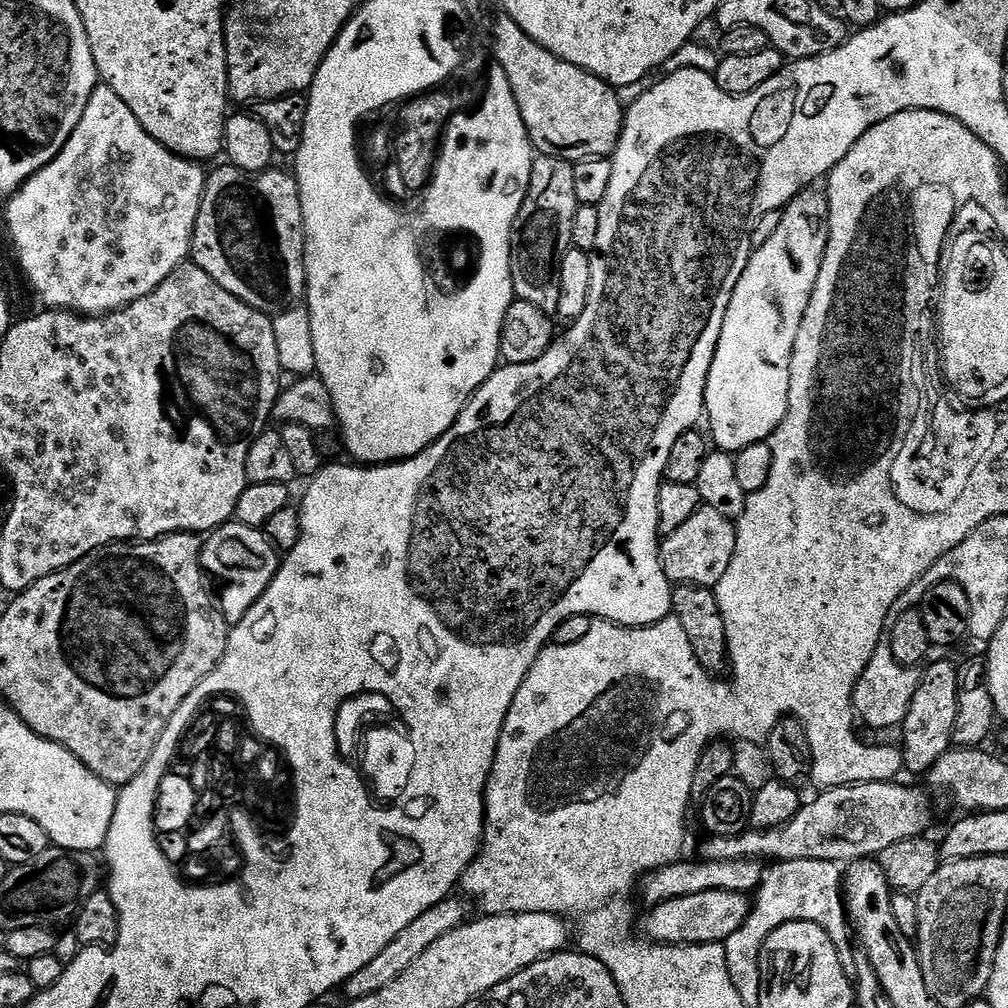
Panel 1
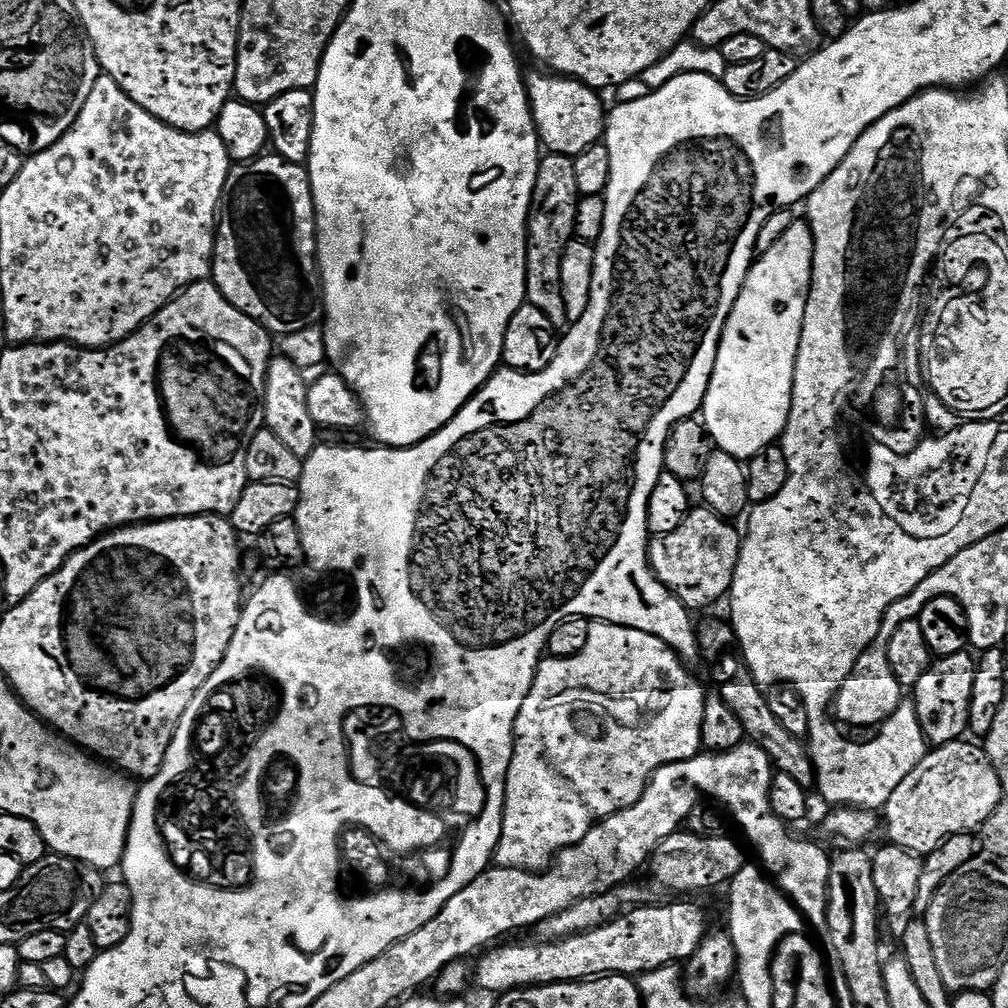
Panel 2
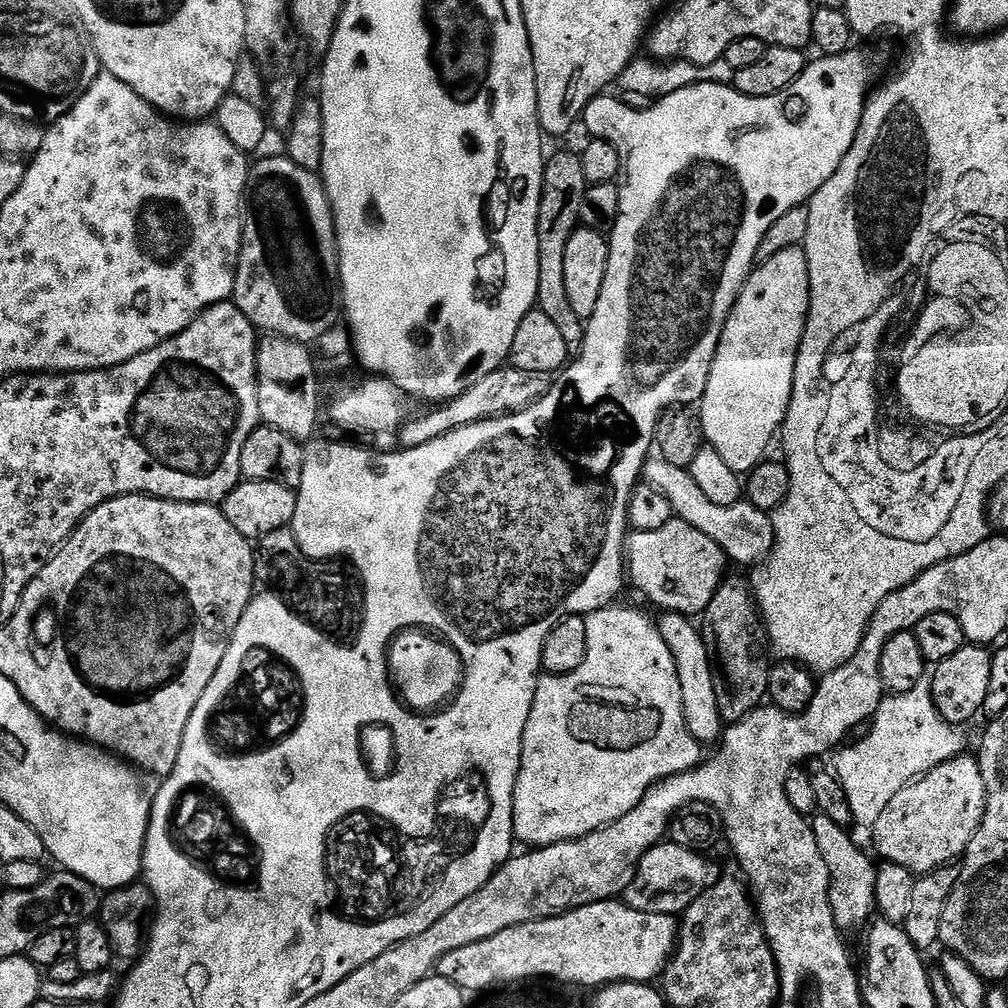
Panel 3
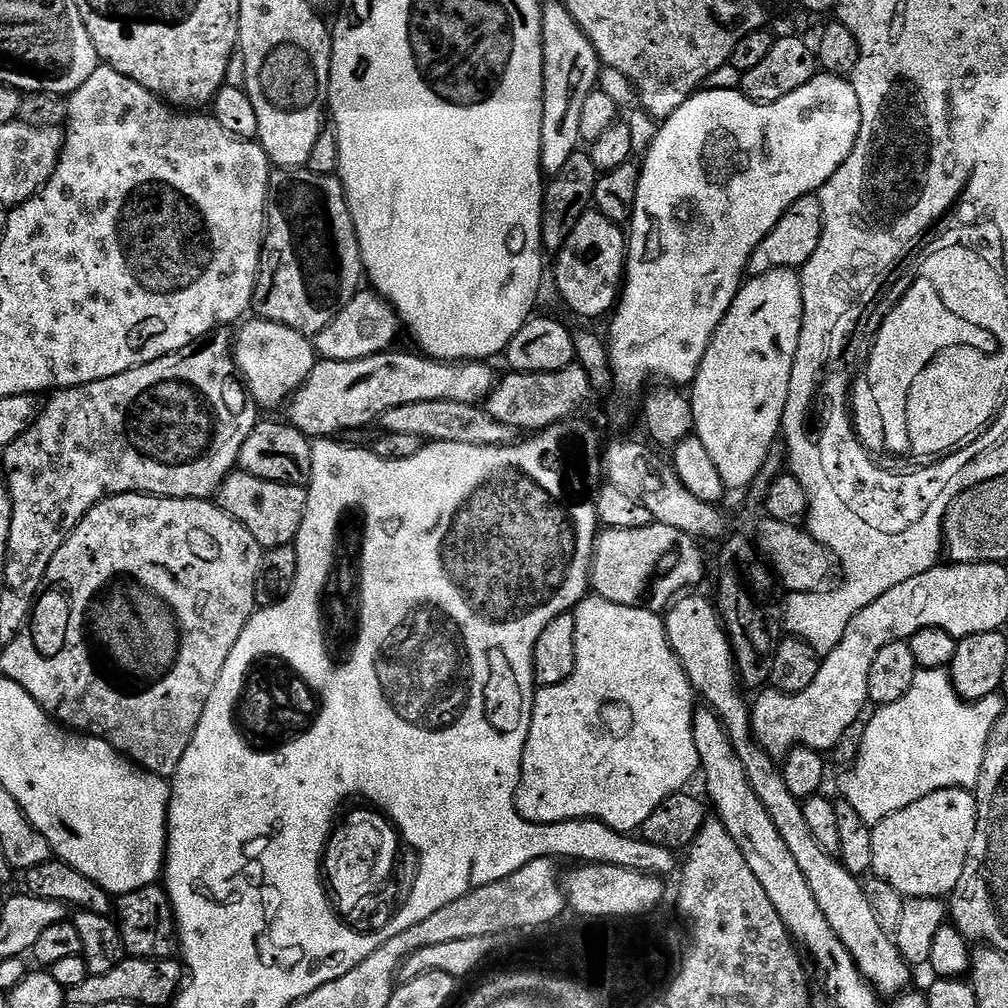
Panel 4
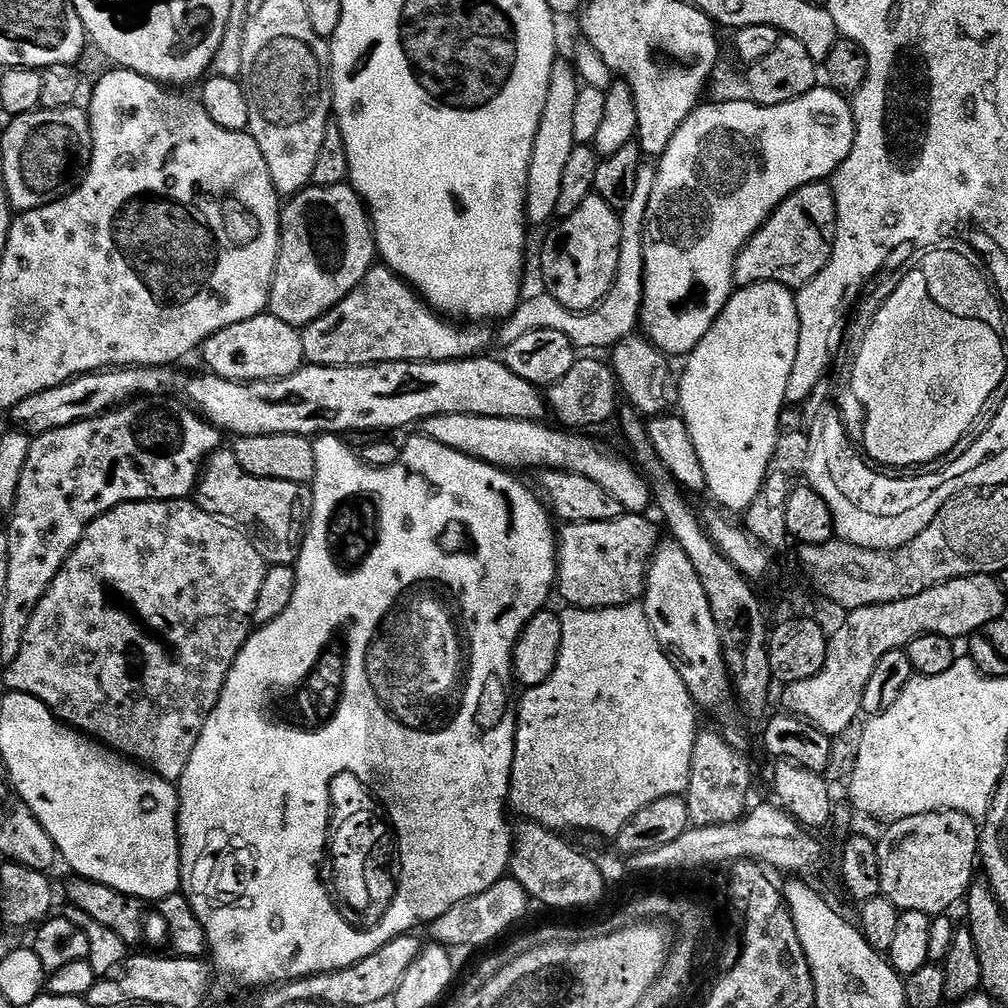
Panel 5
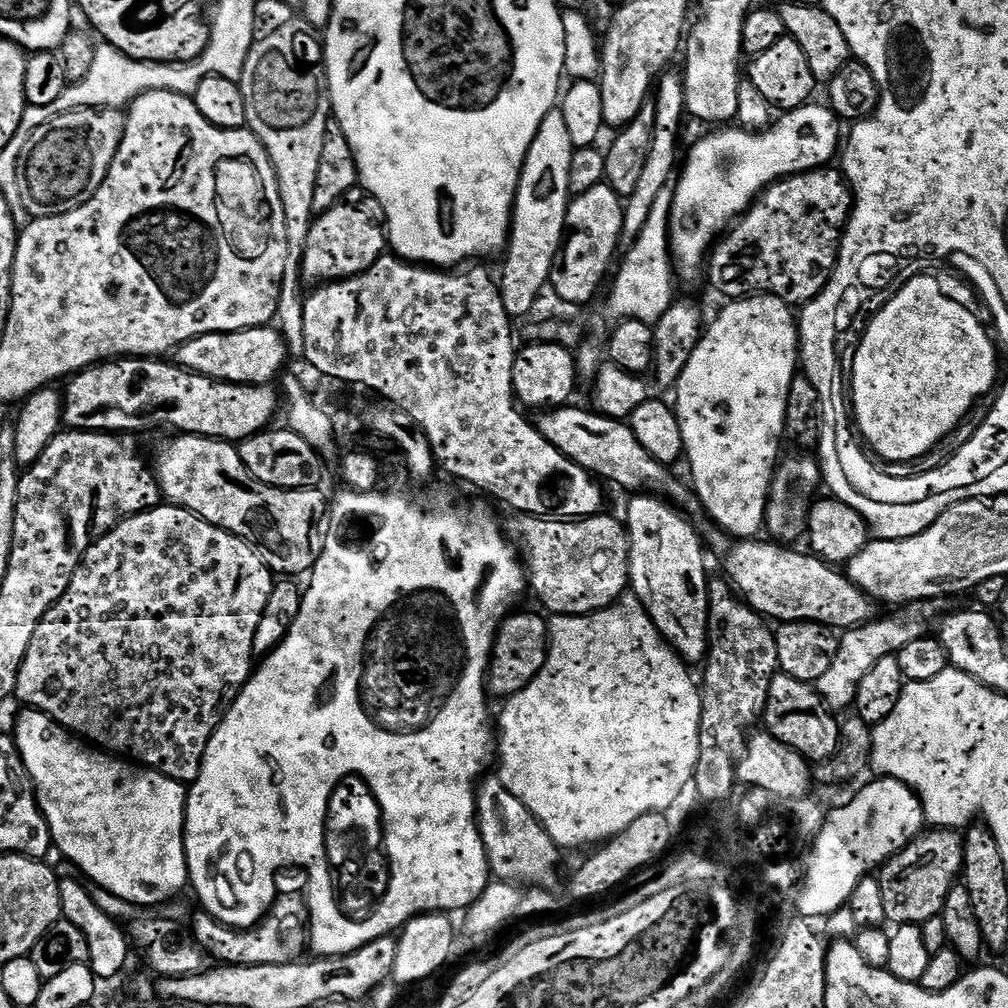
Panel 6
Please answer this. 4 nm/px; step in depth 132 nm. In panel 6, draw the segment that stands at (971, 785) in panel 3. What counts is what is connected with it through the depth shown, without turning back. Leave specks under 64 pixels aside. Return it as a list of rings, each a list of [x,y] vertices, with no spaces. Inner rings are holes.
[[[928,830],[885,860],[878,872],[886,921],[893,925],[919,924],[944,911],[946,894],[958,883],[964,866],[964,842],[956,830]]]

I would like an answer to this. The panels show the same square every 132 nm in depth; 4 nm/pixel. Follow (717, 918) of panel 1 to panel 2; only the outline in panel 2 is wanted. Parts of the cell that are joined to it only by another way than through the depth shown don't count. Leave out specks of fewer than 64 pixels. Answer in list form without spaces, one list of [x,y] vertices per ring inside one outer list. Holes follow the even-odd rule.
[[[664,903],[649,904],[647,908],[631,908],[609,924],[577,936],[567,936],[565,940],[536,944],[501,943],[485,951],[475,961],[475,983],[477,980],[488,992],[503,994],[511,992],[513,988],[534,988],[537,984],[569,984],[571,980],[591,980],[609,974],[636,978],[645,972],[686,962],[704,941],[710,925],[703,910],[696,904]]]

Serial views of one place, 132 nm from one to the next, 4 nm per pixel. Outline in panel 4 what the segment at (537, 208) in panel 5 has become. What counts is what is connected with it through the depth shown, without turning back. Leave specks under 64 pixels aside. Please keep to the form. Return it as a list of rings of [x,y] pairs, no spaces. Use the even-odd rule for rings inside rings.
[[[545,3],[542,14],[542,38],[544,39],[544,117],[542,118],[542,154],[540,155],[540,167],[545,173],[554,174],[570,162],[570,158],[581,147],[580,119],[582,118],[582,106],[588,95],[597,91],[602,67],[598,54],[586,38],[586,34],[574,22],[574,18],[566,11],[563,3]]]

